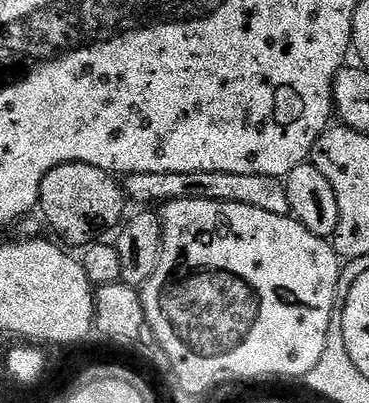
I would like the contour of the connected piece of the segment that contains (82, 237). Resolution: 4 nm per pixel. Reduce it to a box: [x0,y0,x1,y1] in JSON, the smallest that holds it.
[38,163,126,248]

